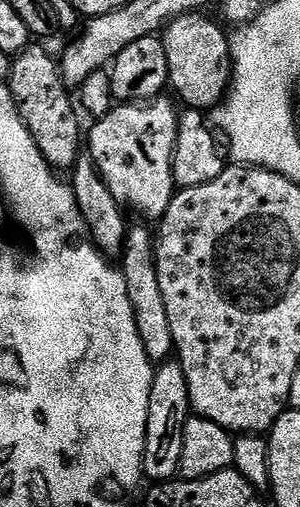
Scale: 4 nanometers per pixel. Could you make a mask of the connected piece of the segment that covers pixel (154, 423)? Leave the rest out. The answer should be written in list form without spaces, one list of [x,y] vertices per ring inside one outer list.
[[[177,361],[157,364],[148,405],[148,429],[142,458],[142,474],[150,481],[170,481],[178,475],[180,453],[184,449],[184,425],[191,418],[188,381]]]

